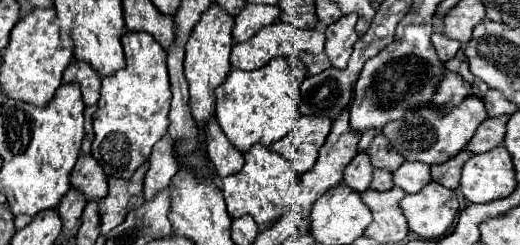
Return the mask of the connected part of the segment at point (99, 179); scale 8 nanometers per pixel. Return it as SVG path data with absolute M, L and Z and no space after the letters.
M82 154L70 174L70 186L74 190L80 190L86 198L90 200L102 200L108 194L108 180L102 174L102 166L94 162L92 156Z

